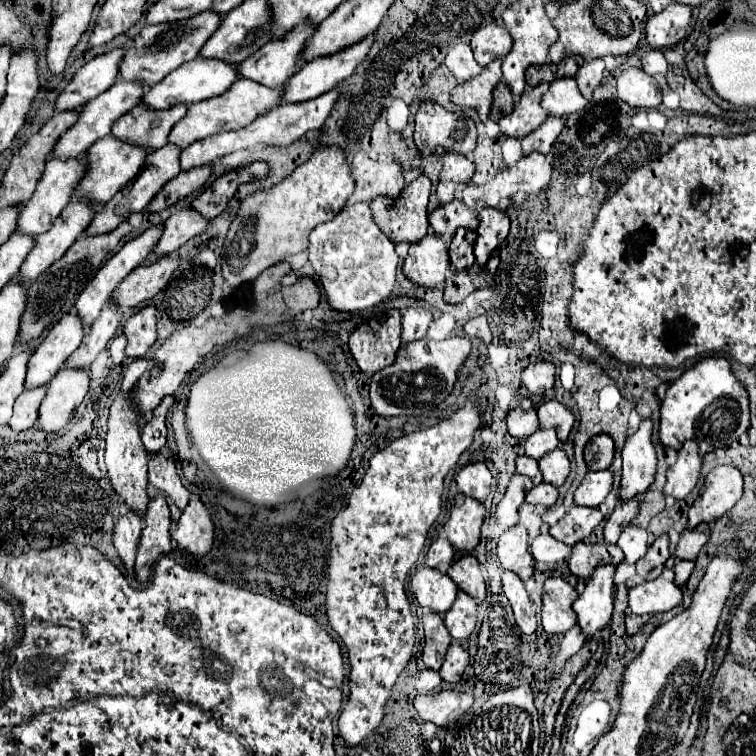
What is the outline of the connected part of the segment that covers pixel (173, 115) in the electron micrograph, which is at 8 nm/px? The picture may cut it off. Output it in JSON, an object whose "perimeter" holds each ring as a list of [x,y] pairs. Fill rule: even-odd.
{"perimeter":[[[136,105],[112,125],[112,135],[116,139],[126,139],[126,143],[132,143],[136,147],[156,151],[164,147],[164,143],[168,143],[170,129],[184,115],[184,105],[176,105],[168,111],[150,111],[142,105]]]}

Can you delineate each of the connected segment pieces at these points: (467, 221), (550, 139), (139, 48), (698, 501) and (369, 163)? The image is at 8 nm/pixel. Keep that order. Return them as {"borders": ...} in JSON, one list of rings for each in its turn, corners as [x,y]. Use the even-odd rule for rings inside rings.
{"borders":[[[[452,199],[450,203],[444,203],[436,207],[430,215],[430,225],[436,233],[450,239],[458,227],[476,229],[478,227],[478,213],[468,211],[460,199]]],[[[548,115],[546,121],[536,131],[532,131],[532,135],[526,135],[528,139],[532,139],[532,143],[540,143],[540,147],[524,147],[524,143],[522,143],[524,155],[528,155],[532,151],[538,151],[538,153],[544,153],[544,155],[550,153],[550,147],[556,141],[556,137],[560,135],[562,127],[564,127],[564,117]]],[[[204,11],[198,13],[190,19],[176,21],[176,23],[162,23],[162,25],[146,25],[134,39],[132,45],[124,49],[122,61],[120,61],[120,77],[124,81],[138,81],[144,87],[152,87],[160,83],[170,71],[178,69],[180,65],[192,61],[198,57],[202,45],[210,39],[210,35],[218,29],[220,25],[220,15],[214,11]]],[[[732,465],[712,469],[704,479],[700,495],[694,499],[688,511],[690,527],[696,527],[702,521],[710,523],[722,517],[728,509],[734,507],[734,503],[740,497],[742,497],[742,473]]],[[[358,151],[352,161],[352,175],[356,179],[356,189],[350,203],[370,203],[376,197],[394,199],[404,189],[404,175],[400,161],[376,161],[364,151]]]]}

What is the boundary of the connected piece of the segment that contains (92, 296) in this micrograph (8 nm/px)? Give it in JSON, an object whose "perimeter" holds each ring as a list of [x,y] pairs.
{"perimeter":[[[162,225],[150,227],[150,229],[144,231],[140,237],[128,241],[112,259],[106,261],[106,265],[104,265],[104,267],[94,275],[94,279],[84,287],[84,291],[80,293],[80,297],[76,299],[76,305],[74,305],[74,307],[76,307],[76,315],[78,315],[78,319],[82,321],[84,327],[90,327],[90,323],[100,315],[102,307],[108,303],[108,297],[110,297],[112,291],[118,287],[118,283],[120,283],[130,271],[134,271],[136,267],[140,267],[140,265],[148,259],[148,253],[152,251],[154,243],[160,239],[160,229],[162,229]]]}

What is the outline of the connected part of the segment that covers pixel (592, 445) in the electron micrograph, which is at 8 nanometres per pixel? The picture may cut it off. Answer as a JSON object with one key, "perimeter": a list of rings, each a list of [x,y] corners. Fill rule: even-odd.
{"perimeter":[[[596,435],[584,447],[584,461],[590,471],[608,469],[614,459],[614,441],[610,435]]]}

